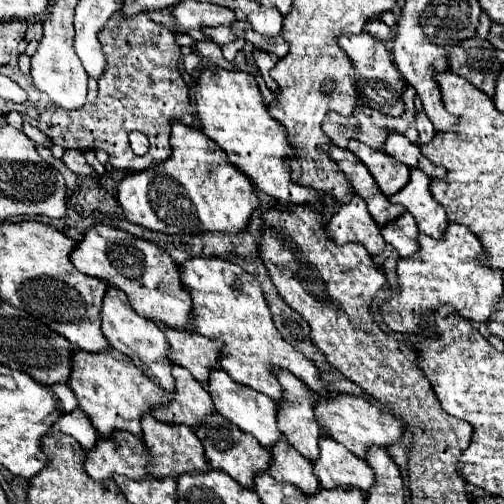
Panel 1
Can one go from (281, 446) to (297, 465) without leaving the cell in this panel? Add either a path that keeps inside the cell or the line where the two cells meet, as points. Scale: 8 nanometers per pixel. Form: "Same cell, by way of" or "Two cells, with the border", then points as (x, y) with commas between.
Same cell, by way of (281, 463)

